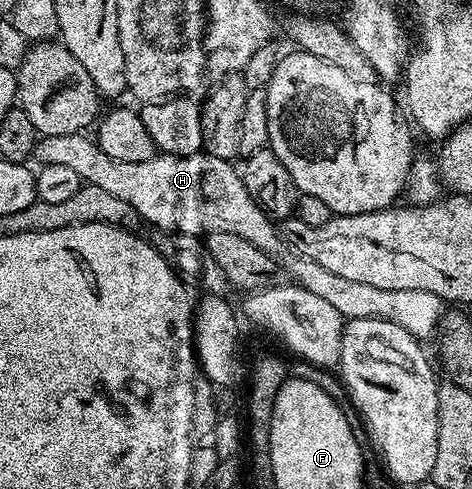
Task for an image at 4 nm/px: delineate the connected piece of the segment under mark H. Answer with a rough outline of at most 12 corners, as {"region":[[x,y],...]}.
{"region":[[43,136],[68,166],[166,234],[240,234],[346,320],[433,337],[444,301],[340,278],[288,247],[239,169],[201,150],[110,158]]}

